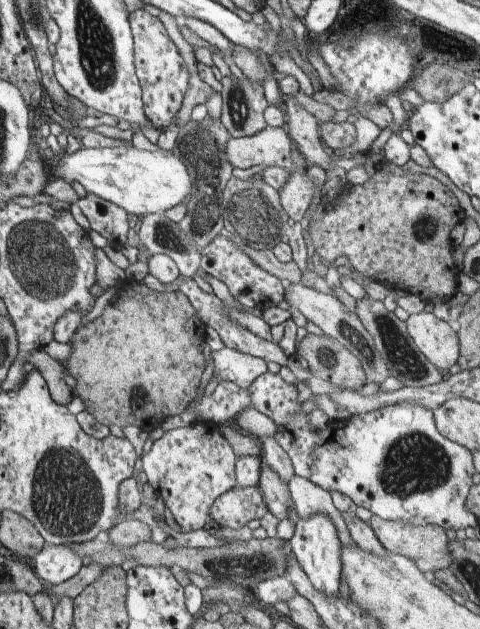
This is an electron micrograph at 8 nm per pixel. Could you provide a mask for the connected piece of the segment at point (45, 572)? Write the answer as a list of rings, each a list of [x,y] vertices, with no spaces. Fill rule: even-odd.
[[[46,543],[34,556],[33,570],[41,584],[62,584],[76,576],[82,567],[82,557],[72,550],[71,545]]]

